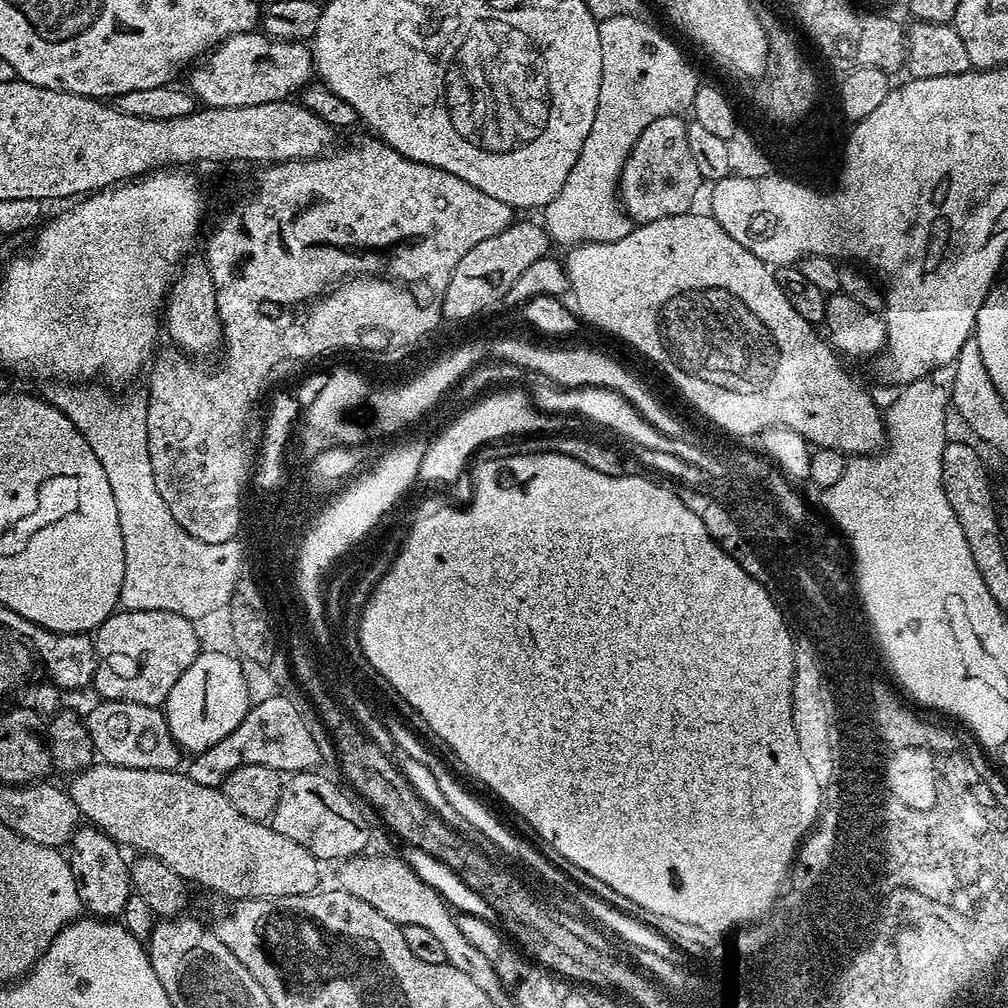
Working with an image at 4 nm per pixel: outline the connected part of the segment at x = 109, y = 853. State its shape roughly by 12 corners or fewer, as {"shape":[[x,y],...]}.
{"shape":[[80,826],[68,864],[81,905],[119,917],[134,893],[121,845]]}

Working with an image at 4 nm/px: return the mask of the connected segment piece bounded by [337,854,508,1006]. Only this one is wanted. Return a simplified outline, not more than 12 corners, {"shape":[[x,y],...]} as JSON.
{"shape":[[402,857],[339,863],[339,887],[425,927],[494,1006],[508,995],[451,907]]}

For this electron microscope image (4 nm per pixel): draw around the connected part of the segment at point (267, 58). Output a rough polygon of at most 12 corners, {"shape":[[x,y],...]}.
{"shape":[[259,31],[217,44],[191,69],[210,108],[289,99],[299,46]]}

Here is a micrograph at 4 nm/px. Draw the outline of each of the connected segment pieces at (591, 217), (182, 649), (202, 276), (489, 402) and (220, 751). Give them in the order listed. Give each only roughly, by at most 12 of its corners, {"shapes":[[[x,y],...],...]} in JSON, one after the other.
{"shapes":[[[636,14],[599,21],[594,126],[542,209],[560,244],[630,231],[620,172],[653,117],[691,105],[684,56]],[[178,610],[94,632],[100,700],[160,708],[202,651]],[[183,265],[162,316],[189,357],[221,347],[212,269]],[[517,387],[475,399],[425,445],[417,477],[450,484],[482,445],[561,433]],[[288,696],[253,703],[186,774],[220,788],[240,766],[311,771],[320,748]]]}

